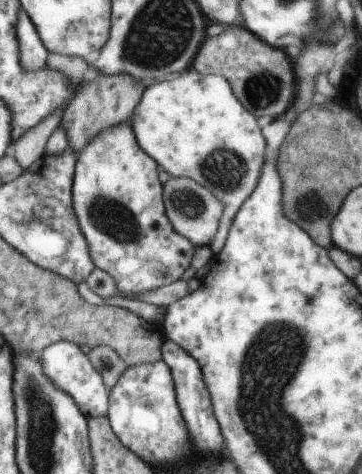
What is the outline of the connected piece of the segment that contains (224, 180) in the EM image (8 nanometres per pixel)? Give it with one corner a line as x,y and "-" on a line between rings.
190,67
188,70
173,74
164,82
146,88
132,123
140,145
147,150
150,157
159,162
159,165
168,170
173,177
196,179
222,201
223,213
219,217
218,227
208,245
211,252
217,254
224,245
237,209
254,191
260,172
263,171
266,143
264,137
260,135
256,119
240,105
224,77
216,74
204,75
194,67

